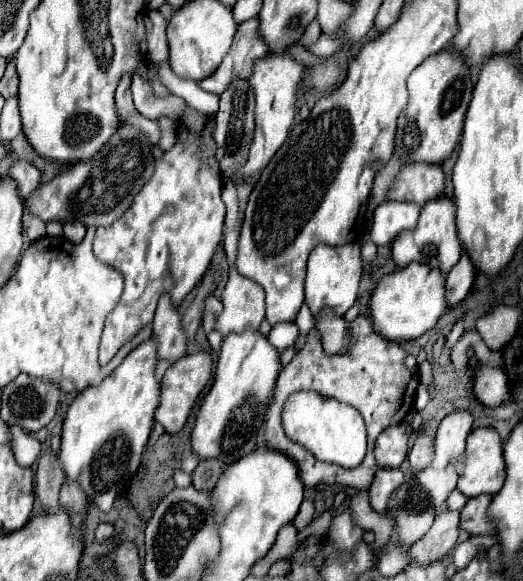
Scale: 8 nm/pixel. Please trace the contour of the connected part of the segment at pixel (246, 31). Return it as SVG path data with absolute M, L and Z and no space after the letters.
M250 19L238 25L234 35L234 43L226 53L222 65L216 69L214 75L202 79L198 85L204 91L220 95L234 77L248 79L254 67L254 61L268 55L268 45L258 35L258 19Z

